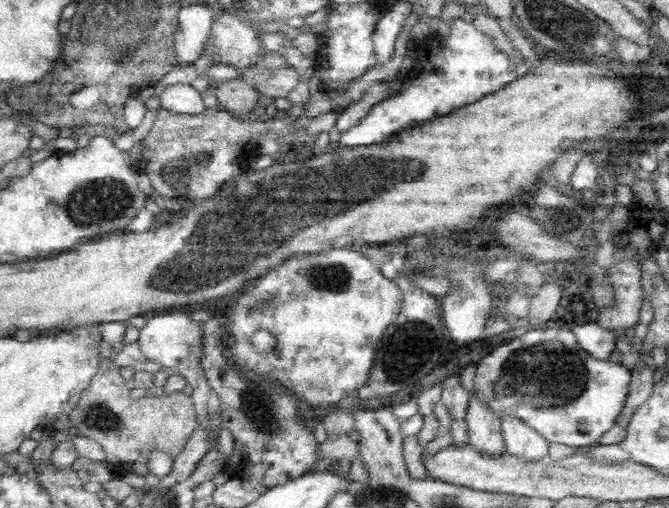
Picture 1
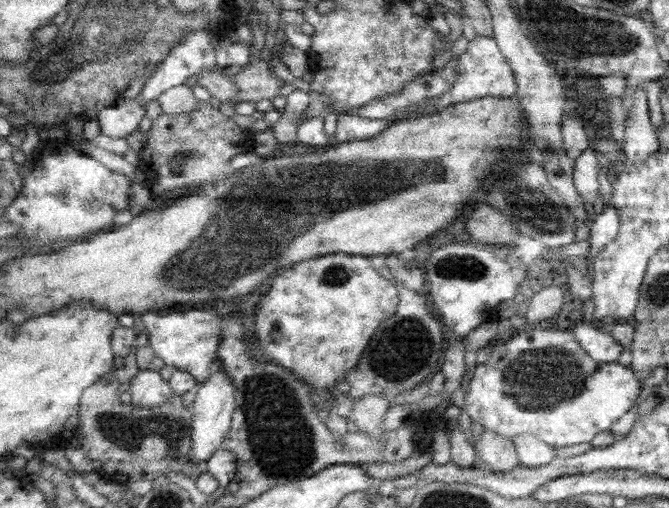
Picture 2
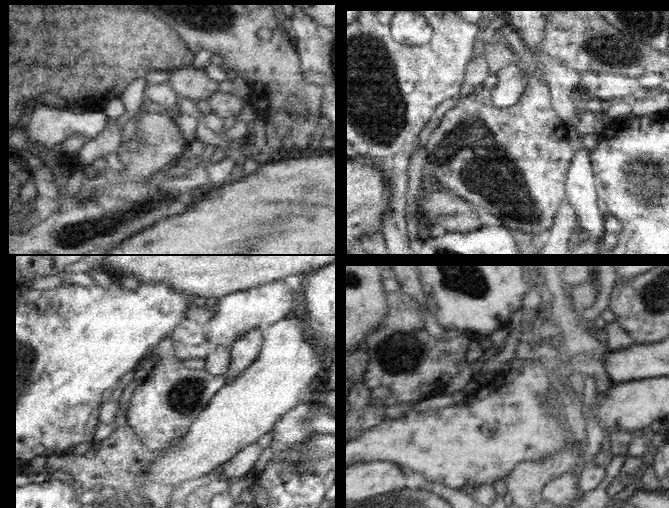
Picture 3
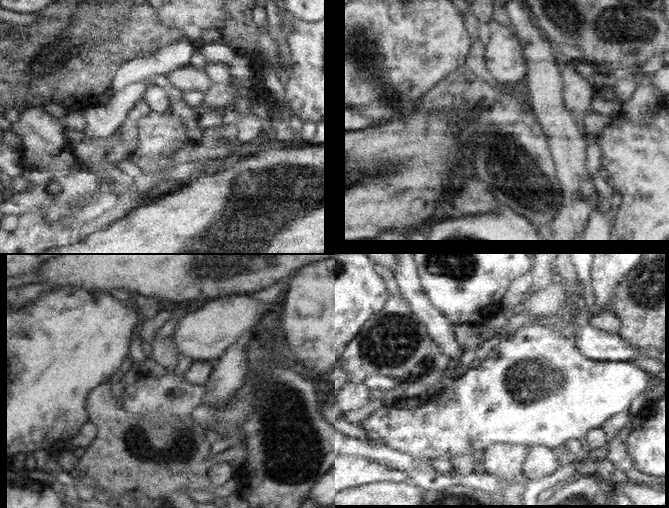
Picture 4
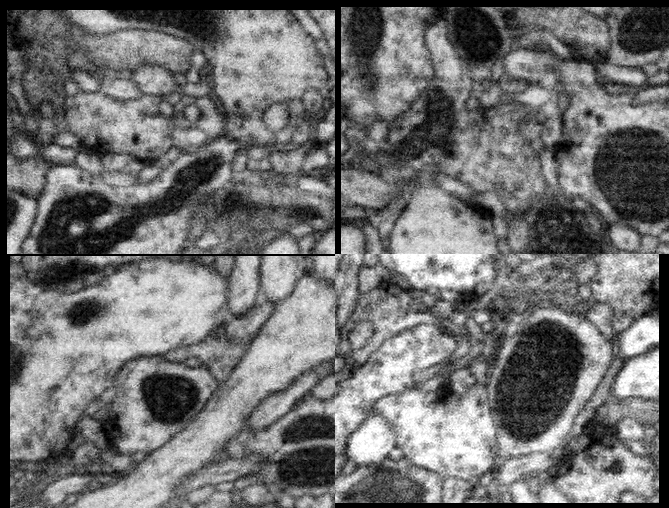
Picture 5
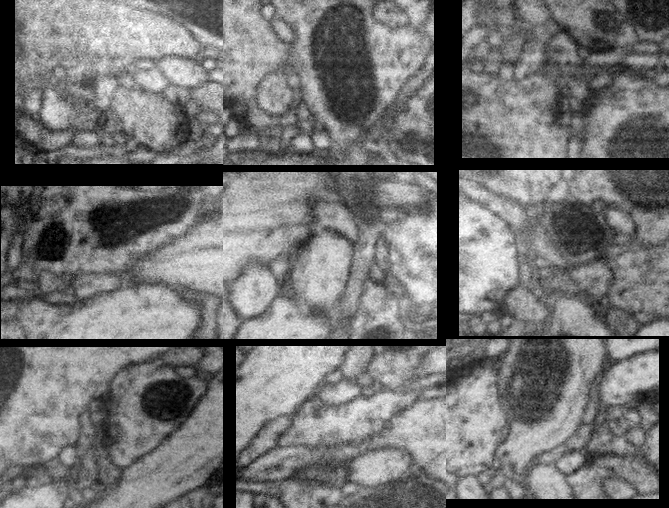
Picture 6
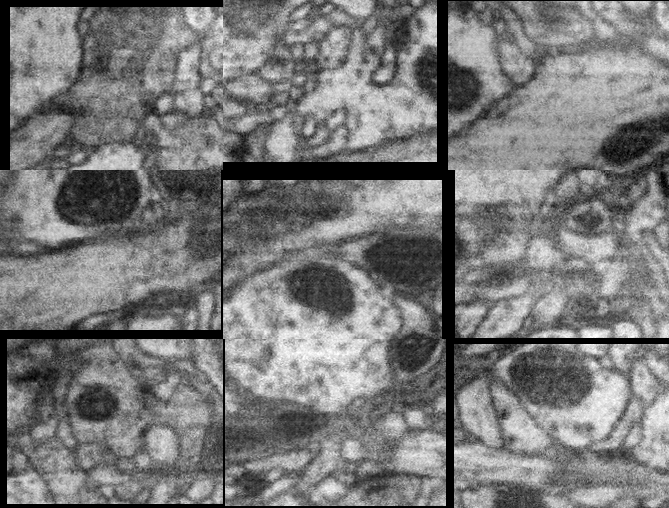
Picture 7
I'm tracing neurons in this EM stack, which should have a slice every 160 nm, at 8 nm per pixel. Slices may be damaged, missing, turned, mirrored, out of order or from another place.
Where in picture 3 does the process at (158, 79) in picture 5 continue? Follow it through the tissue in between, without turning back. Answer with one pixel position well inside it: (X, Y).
(192, 83)

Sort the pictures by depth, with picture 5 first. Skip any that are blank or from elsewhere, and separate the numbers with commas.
5, 6, 3, 4, 2, 1, 7

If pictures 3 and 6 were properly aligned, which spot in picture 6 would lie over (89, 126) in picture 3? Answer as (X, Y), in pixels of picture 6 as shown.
(94, 116)

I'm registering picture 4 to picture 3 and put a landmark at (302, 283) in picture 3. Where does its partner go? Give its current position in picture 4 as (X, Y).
(292, 282)

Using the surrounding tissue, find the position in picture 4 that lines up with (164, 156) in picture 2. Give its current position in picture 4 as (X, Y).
(153, 154)

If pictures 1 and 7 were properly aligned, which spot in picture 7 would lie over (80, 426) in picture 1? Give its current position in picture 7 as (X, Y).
(87, 422)

